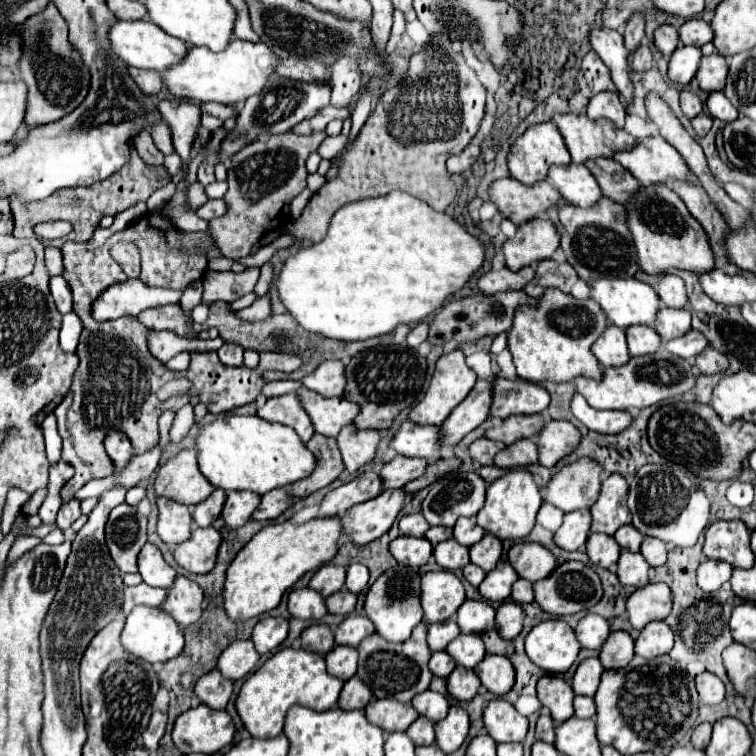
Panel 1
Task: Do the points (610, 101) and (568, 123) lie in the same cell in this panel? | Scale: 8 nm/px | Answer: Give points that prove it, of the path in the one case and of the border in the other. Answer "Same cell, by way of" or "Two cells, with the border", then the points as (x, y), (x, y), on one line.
Two cells, with the border (586, 113), (591, 120), (599, 121), (600, 119), (605, 119), (611, 121), (618, 129), (623, 129)

